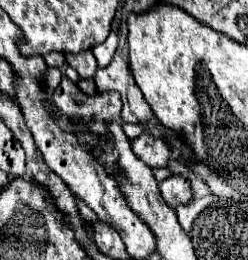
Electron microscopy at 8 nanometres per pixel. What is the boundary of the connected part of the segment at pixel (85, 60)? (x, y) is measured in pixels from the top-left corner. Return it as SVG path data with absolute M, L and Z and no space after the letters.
M90 50L80 52L80 54L66 54L66 62L78 72L80 78L92 78L96 72L96 58Z

